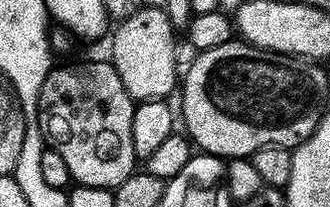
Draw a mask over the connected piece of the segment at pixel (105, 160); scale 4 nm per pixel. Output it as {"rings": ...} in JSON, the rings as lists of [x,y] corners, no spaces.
{"rings":[[[111,61],[57,65],[38,93],[37,120],[47,149],[66,160],[73,183],[114,191],[138,166],[132,131],[136,107]]]}

